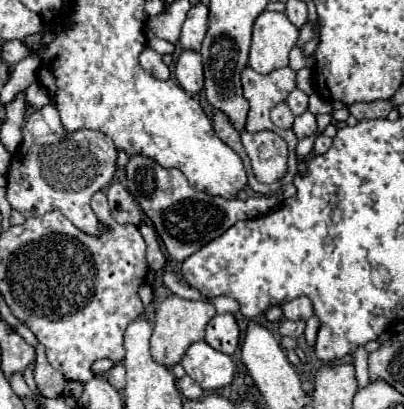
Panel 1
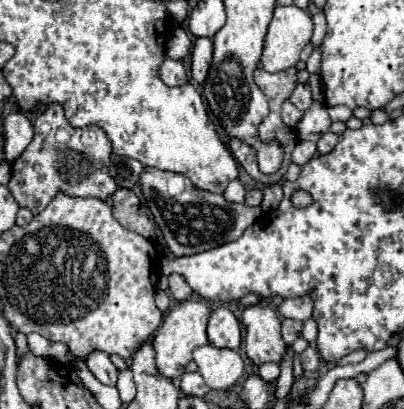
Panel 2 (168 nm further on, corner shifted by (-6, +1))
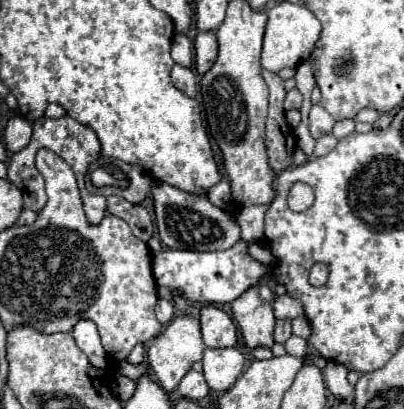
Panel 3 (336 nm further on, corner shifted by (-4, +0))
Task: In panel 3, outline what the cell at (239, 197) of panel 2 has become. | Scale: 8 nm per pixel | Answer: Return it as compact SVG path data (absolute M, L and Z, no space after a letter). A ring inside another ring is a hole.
M222 179L220 183L212 185L212 187L206 191L206 197L208 197L208 201L210 201L212 205L216 205L216 207L222 207L222 209L224 209L224 207L228 207L228 205L232 203L228 181L226 181L226 179Z

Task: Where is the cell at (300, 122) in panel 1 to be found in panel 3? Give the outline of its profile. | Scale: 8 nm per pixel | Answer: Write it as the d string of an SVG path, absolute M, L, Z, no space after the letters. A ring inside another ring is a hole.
M312 105L312 111L310 111L310 133L312 133L314 139L330 133L334 123L336 123L334 117L322 105Z

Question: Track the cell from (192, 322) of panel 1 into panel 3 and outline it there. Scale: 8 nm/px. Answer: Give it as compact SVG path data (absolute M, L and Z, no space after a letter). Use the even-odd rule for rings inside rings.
M178 315L172 319L172 323L164 329L162 335L158 335L156 339L150 341L150 347L148 347L150 371L154 371L162 389L166 393L172 393L178 387L178 383L182 381L182 377L190 371L190 367L202 359L204 349L206 349L206 345L202 341L198 319L192 315Z

